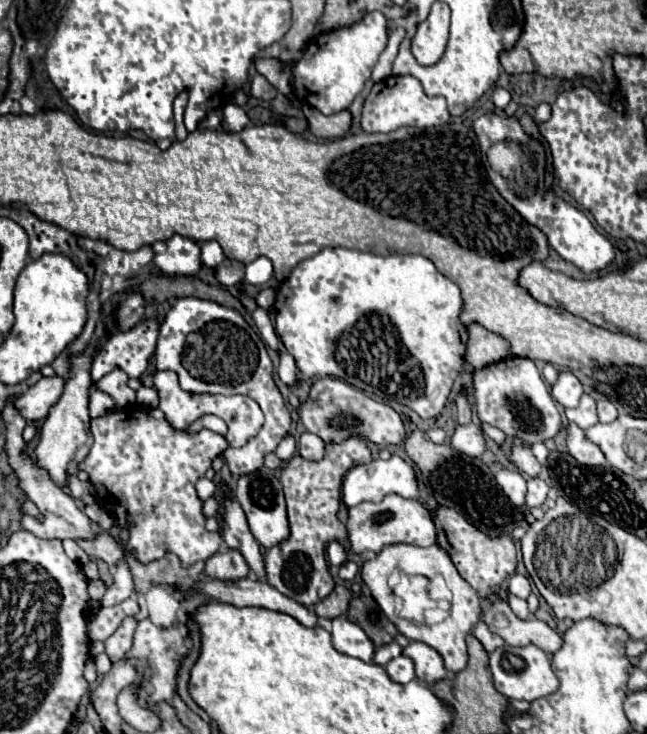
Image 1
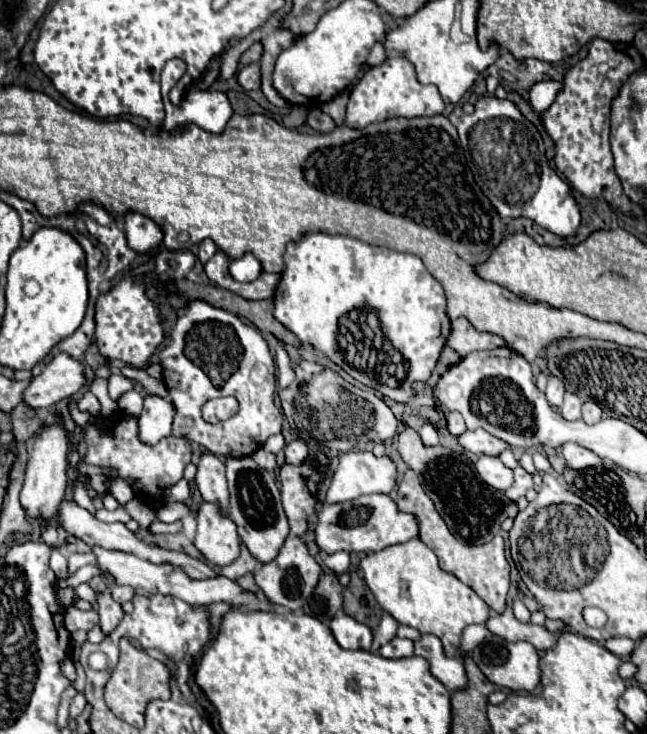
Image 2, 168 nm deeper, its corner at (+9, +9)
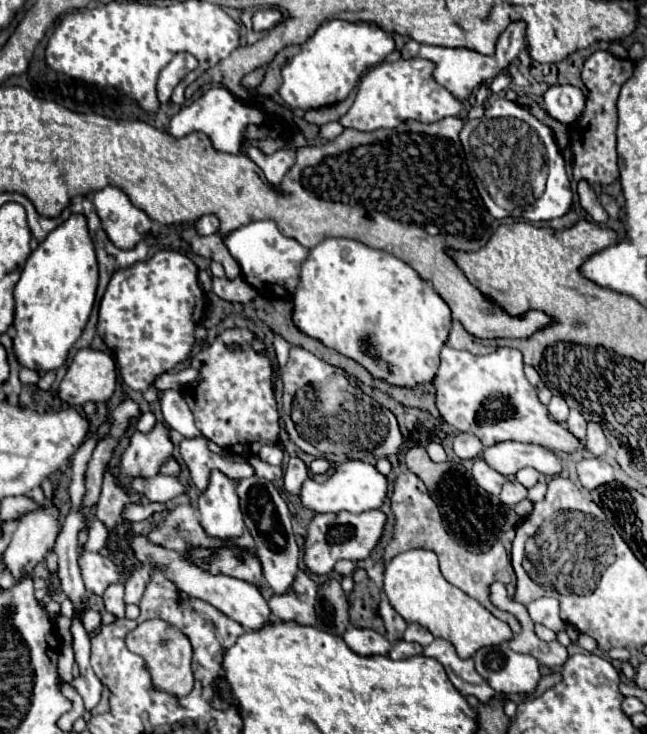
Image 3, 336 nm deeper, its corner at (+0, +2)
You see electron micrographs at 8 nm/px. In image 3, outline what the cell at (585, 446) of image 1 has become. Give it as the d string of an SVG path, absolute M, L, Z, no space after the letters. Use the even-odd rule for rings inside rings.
M585 457L581 463L577 463L577 473L579 473L579 481L585 489L593 491L605 483L611 483L615 479L613 475L613 467L605 461L601 461L599 457Z

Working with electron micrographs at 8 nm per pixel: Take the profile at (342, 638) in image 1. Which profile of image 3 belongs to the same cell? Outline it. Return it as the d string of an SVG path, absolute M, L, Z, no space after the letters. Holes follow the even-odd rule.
M351 625L343 633L343 641L357 655L387 655L391 651L391 643L387 641L387 637L379 635L373 629L359 629Z

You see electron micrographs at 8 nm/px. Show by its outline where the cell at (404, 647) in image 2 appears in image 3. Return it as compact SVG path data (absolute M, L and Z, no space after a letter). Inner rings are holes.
M397 641L393 643L393 649L389 653L391 659L405 659L405 657L413 657L413 655L421 655L423 647L419 643L407 643L407 641Z

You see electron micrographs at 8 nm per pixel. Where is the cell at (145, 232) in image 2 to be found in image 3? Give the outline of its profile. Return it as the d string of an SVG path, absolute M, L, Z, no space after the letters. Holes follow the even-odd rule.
M117 187L95 191L95 211L111 243L119 249L133 249L143 237L149 235L151 219L137 209L129 197ZM115 215L115 219L111 219Z

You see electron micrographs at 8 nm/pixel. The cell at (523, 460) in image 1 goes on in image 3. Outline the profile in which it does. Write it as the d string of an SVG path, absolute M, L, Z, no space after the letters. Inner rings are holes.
M531 467L521 469L521 471L517 473L517 481L519 481L523 487L527 487L527 489L531 489L531 487L537 483L537 479L539 479L539 473L537 473L535 469L531 469Z

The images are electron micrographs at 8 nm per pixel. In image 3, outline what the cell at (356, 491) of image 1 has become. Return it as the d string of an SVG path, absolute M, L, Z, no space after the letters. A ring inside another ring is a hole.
M345 461L335 469L335 473L325 483L307 479L301 489L301 505L305 509L311 509L313 513L339 513L339 511L363 513L379 509L385 497L387 497L387 479L373 465L363 461Z

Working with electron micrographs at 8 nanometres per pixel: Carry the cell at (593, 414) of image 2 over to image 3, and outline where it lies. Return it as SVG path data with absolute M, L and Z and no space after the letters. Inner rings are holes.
M589 423L587 427L587 439L585 439L585 451L595 455L595 457L601 457L607 453L607 439L605 439L605 433L601 429L599 423Z

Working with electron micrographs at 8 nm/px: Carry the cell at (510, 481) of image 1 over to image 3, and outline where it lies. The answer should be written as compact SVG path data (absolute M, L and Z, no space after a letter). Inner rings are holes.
M475 459L475 461L473 461L471 475L473 475L473 479L477 481L477 485L479 485L483 491L491 493L491 495L499 495L501 485L507 481L501 473L497 473L495 469L491 469L483 459Z

